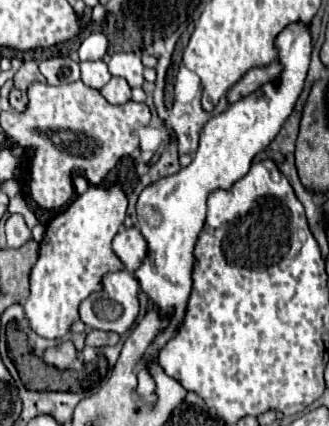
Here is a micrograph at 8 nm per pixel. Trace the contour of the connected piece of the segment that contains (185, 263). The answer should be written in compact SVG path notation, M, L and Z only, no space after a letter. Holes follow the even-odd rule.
M293 22L283 28L275 38L277 60L283 66L277 80L267 82L253 94L245 96L243 100L231 104L223 114L213 116L201 132L199 148L187 168L181 168L173 176L159 178L157 182L149 184L137 204L145 208L137 208L139 230L147 240L147 256L143 264L133 272L139 280L141 290L153 300L159 308L161 316L167 316L173 310L173 318L169 328L157 336L147 352L149 356L157 356L159 350L173 338L179 328L179 320L183 318L187 298L191 292L191 270L193 270L193 246L197 236L205 224L207 212L207 196L217 188L231 188L239 178L243 178L257 152L269 146L269 142L279 134L283 122L295 108L299 94L303 92L303 84L307 78L311 52L313 52L313 38L311 38L311 24ZM167 204L177 204L177 210L167 212ZM149 206L149 208L147 208ZM183 208L183 210L179 210Z

